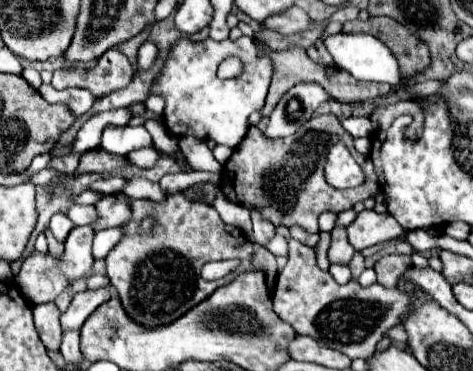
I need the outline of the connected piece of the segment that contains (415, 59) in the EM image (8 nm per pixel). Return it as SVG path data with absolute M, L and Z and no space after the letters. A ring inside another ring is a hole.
M386 16L368 18L366 22L352 20L342 26L342 32L346 34L364 32L364 34L372 34L378 40L382 40L396 56L402 80L420 76L430 64L430 54L426 50L426 44L418 42L414 34L410 34L404 26L398 26L398 22L394 22L392 18L386 18Z

